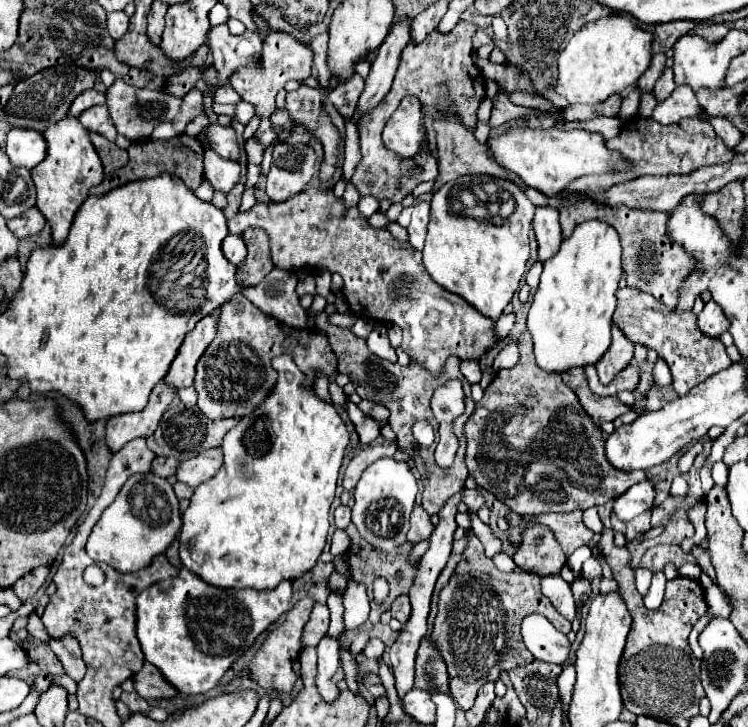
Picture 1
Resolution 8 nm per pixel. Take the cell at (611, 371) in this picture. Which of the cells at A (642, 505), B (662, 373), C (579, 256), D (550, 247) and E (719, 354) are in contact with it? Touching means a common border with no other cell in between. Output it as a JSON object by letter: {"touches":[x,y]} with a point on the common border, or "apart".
{"A":"apart","B":"apart","C":{"touches":[609,345]},"D":"apart","E":{"touches":[623,333]}}

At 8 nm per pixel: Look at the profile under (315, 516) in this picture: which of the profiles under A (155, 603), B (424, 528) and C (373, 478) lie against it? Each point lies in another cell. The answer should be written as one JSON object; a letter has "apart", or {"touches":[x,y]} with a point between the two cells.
{"A":{"touches":[232,588]},"B":"apart","C":"apart"}

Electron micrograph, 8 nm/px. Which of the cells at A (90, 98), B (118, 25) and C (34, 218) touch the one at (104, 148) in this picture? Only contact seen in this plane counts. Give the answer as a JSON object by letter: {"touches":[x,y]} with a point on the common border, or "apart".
{"A":"apart","B":"apart","C":"apart"}

